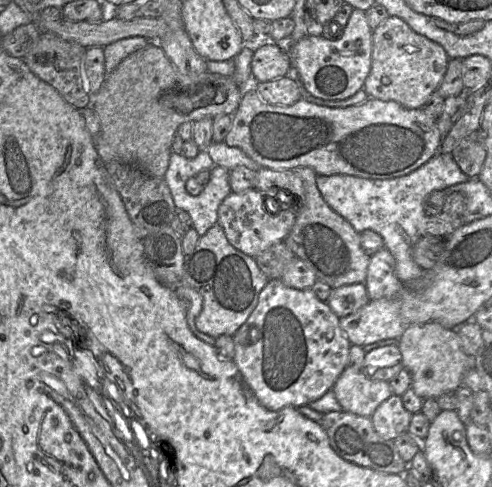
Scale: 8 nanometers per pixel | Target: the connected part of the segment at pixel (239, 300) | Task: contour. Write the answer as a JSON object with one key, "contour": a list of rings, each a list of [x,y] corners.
{"contour":[[[218,224],[212,226],[199,238],[191,254],[185,255],[184,274],[186,282],[199,293],[202,299],[202,309],[195,320],[195,325],[200,332],[215,339],[220,335],[233,336],[256,307],[259,294],[269,280],[253,257],[244,254],[229,243],[224,230]]]}

